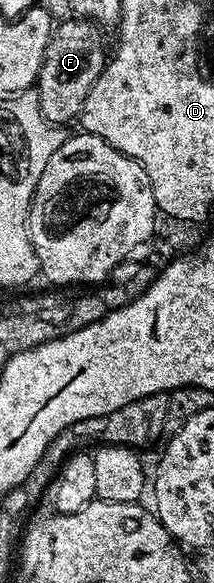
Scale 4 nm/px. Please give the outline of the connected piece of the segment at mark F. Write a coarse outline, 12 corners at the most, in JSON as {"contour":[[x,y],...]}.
{"contour":[[55,25],[34,85],[49,124],[68,126],[106,63],[101,29]]}

